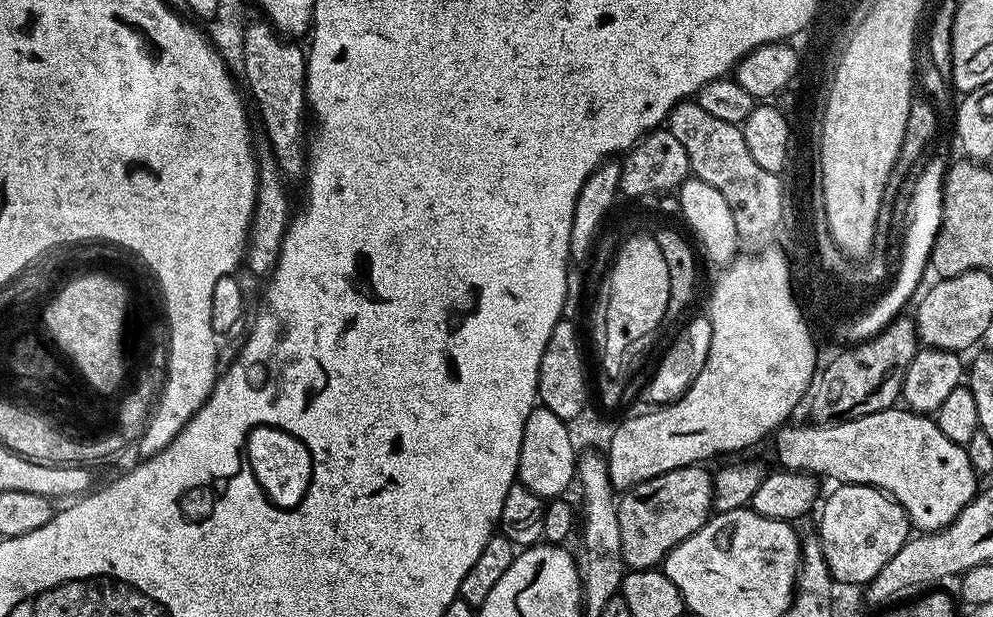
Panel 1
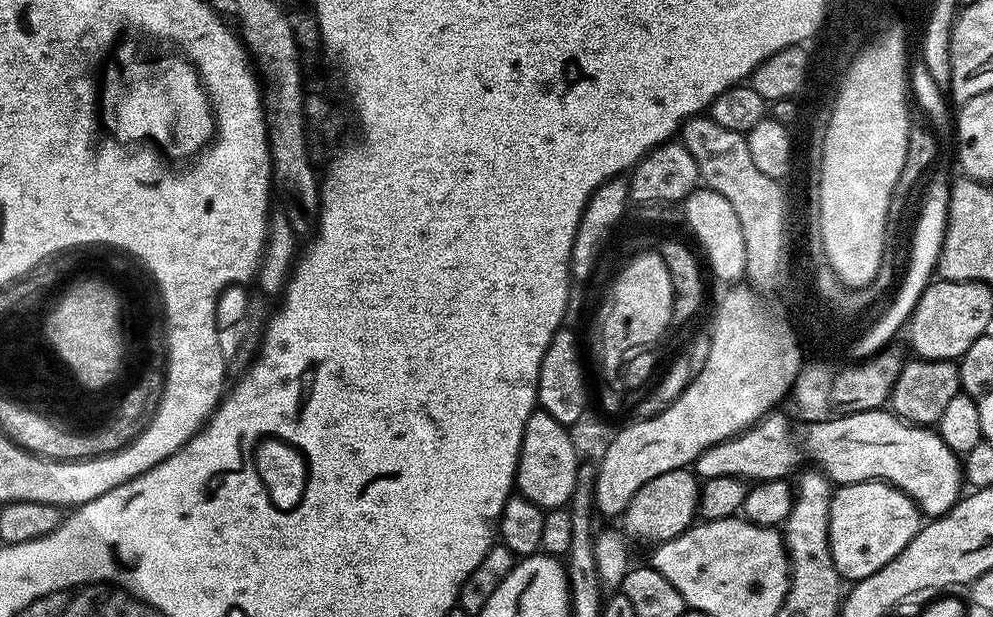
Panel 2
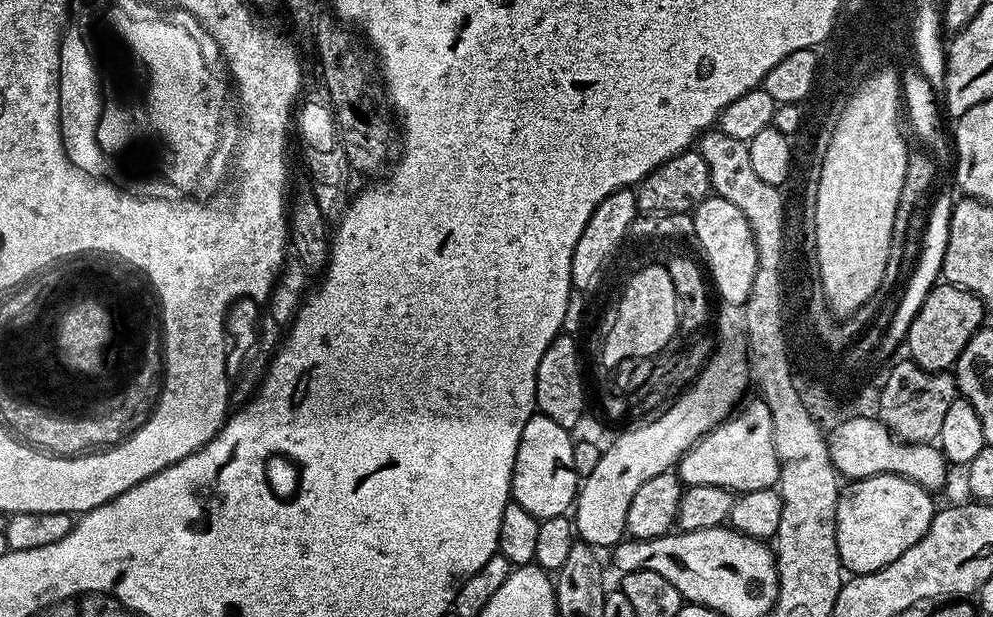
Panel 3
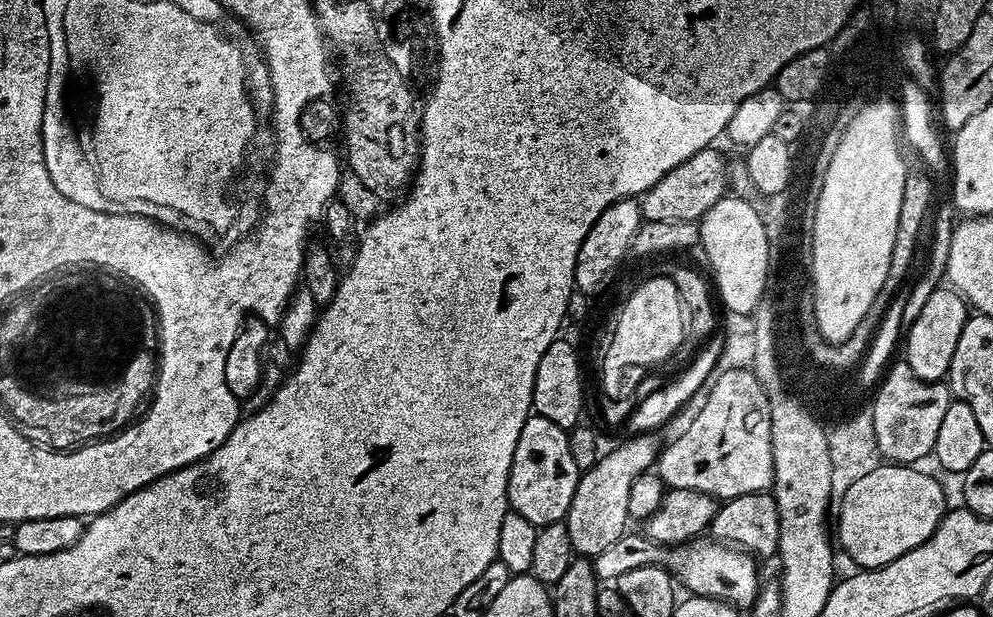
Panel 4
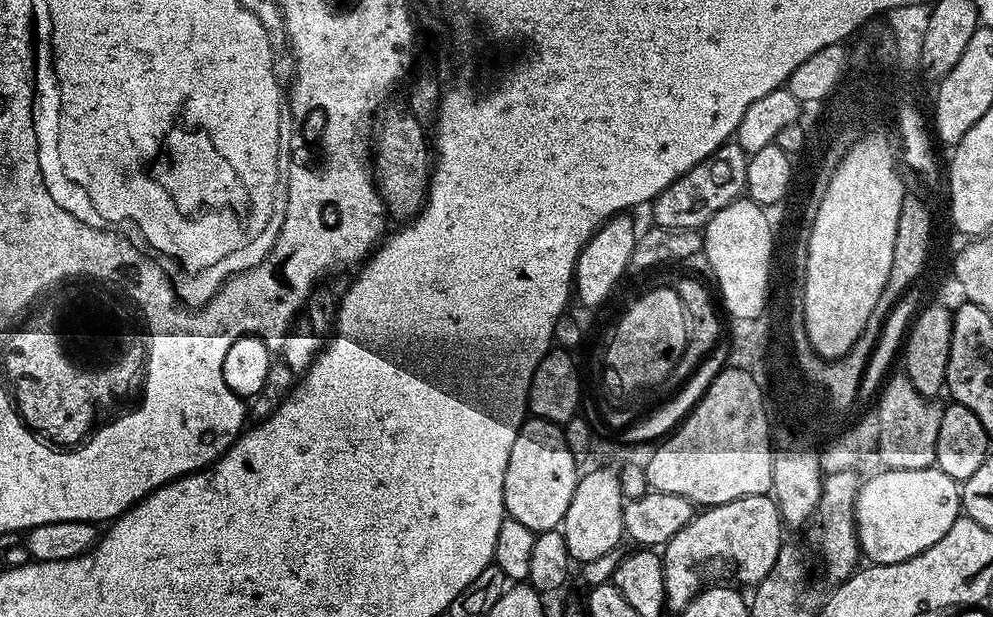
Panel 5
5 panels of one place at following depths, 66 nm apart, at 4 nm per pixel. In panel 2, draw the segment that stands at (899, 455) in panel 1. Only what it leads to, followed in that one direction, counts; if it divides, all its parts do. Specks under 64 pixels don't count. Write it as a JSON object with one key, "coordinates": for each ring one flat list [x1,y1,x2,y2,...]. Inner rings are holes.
{"coordinates":[[875,408,865,412,836,414,824,421,814,421,803,429,804,448,812,455,817,469,833,485,857,484,863,480,883,480,902,490,917,504,925,517,944,516,961,499,962,460,957,453,942,442,939,431,928,426,917,426,900,419,895,412,884,408],[773,410,739,436,732,436,712,448,707,448,696,459,694,471,697,477,709,480,723,476,739,476,745,482,783,480,791,477,791,472,800,460,800,448,796,445,796,436,792,433,787,418,779,416,778,413,779,411]]}

